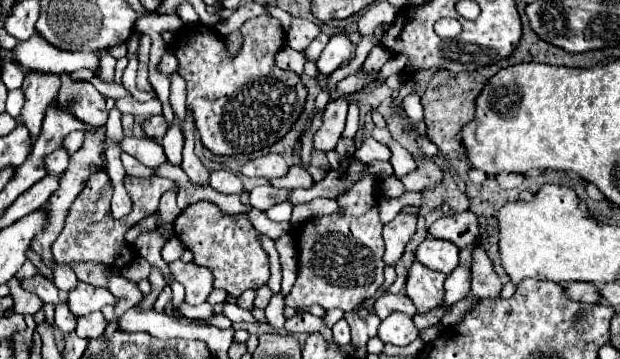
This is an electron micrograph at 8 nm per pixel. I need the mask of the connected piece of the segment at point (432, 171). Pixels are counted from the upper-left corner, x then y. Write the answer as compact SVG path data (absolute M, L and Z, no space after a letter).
M417 159L419 169L415 173L409 173L405 177L401 177L405 191L417 191L417 189L425 189L425 187L433 187L441 181L441 169L433 159Z

